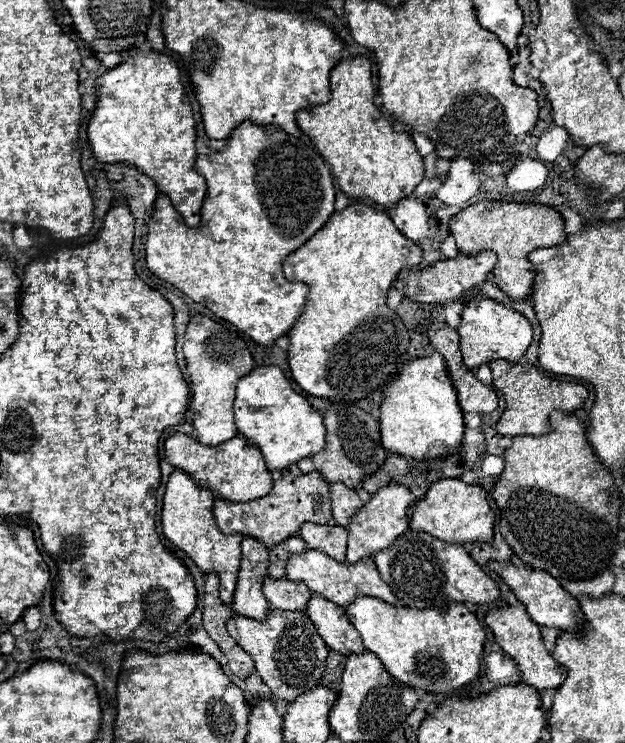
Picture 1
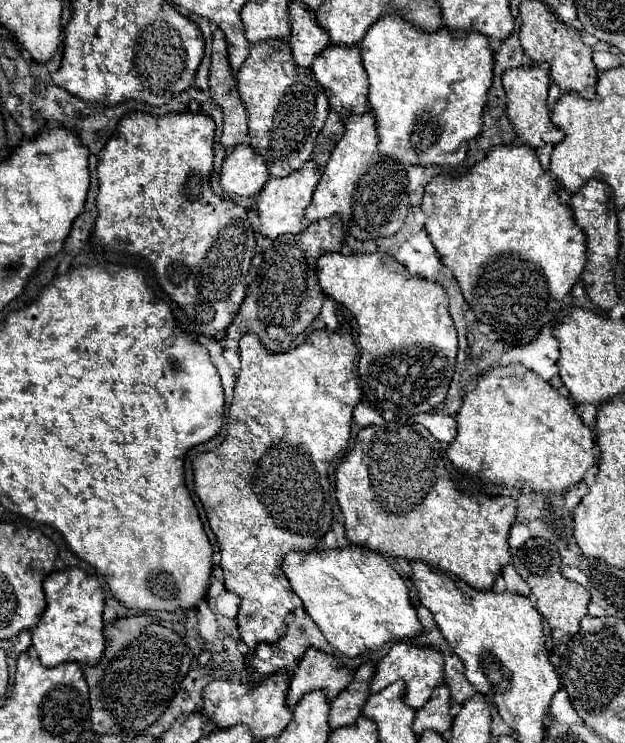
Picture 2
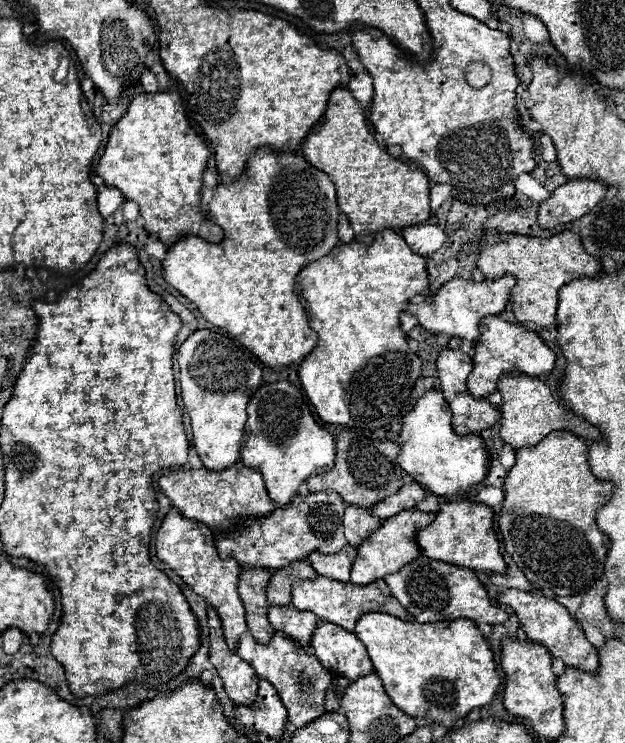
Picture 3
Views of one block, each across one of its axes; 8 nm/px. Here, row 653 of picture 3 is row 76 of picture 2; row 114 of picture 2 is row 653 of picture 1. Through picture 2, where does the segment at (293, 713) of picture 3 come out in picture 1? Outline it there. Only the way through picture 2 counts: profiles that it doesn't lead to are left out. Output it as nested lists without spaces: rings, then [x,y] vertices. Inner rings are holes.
[[[270,608],[264,622],[246,618],[242,614],[234,614],[228,620],[228,632],[252,656],[256,672],[276,698],[292,702],[296,696],[320,684],[320,676],[328,656],[328,646],[318,636],[316,626],[306,616],[306,612]]]

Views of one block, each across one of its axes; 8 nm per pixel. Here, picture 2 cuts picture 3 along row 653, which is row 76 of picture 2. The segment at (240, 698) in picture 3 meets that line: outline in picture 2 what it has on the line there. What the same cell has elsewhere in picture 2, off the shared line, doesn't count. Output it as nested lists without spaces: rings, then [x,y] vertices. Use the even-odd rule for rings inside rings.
[[[214,30],[212,36],[214,38],[212,38],[212,64],[210,64],[210,94],[224,114],[224,130],[220,136],[220,144],[228,152],[246,140],[248,118],[244,104],[236,94],[236,78],[228,64],[226,38],[220,30]]]

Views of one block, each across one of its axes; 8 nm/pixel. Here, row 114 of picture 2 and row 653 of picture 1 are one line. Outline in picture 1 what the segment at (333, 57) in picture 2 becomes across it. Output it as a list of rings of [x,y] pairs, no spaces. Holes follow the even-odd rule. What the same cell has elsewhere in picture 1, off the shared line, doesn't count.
[[[314,594],[308,600],[306,614],[316,624],[316,630],[324,638],[328,648],[336,650],[342,656],[348,656],[352,652],[356,652],[356,654],[364,652],[364,646],[360,642],[360,634],[348,622],[344,608],[334,606],[334,602],[328,602],[320,594]]]

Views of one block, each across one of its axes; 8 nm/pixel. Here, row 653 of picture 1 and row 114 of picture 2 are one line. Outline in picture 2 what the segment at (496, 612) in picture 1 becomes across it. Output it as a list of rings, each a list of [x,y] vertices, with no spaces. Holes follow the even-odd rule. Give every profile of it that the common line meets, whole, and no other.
[[[522,66],[522,68],[506,70],[502,76],[502,86],[506,92],[506,116],[522,144],[540,148],[546,144],[562,142],[564,134],[556,130],[546,110],[546,98],[548,98],[548,86],[550,86],[548,66]]]

